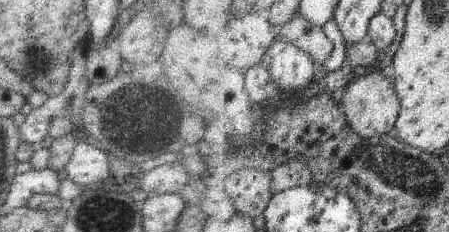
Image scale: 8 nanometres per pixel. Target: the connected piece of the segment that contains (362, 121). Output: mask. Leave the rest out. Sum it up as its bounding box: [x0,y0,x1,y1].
[342,66,403,139]

